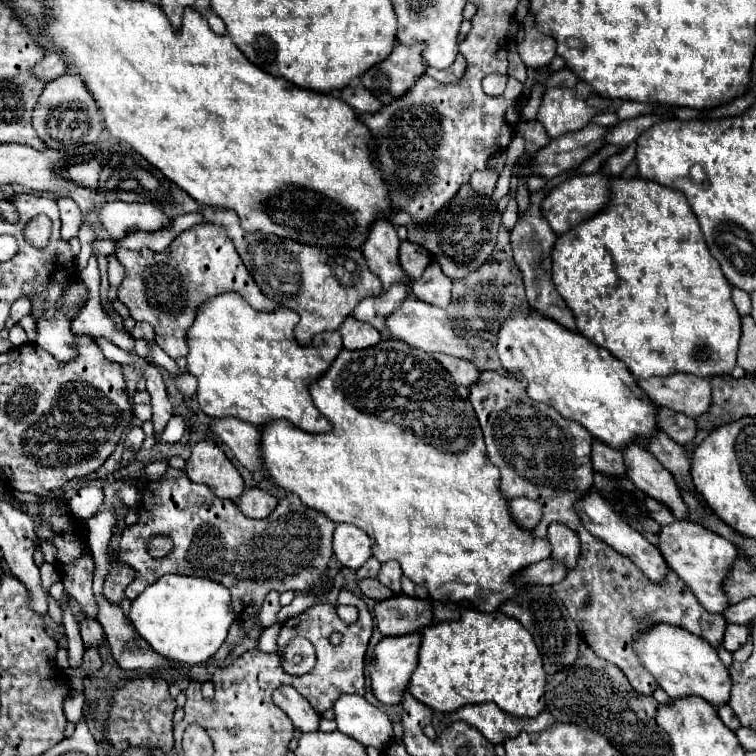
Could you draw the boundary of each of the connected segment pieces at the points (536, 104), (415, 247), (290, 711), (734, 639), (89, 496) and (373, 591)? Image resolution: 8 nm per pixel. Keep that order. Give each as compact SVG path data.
M536 84L532 94L530 94L530 100L526 102L526 106L522 108L522 118L526 120L536 120L536 114L538 114L538 108L540 108L540 100L542 100L542 94L544 90Z
M410 240L400 242L400 266L412 280L422 276L424 268L430 264L430 260L432 260L430 254L420 244L414 244Z
M288 684L278 686L272 694L272 700L280 710L284 710L288 714L288 718L292 718L294 728L298 728L302 732L318 730L318 720L320 720L318 712L292 686L288 686Z
M728 624L722 646L724 646L728 652L734 652L734 650L742 648L742 646L748 642L748 634L750 634L748 626L742 626L742 624Z
M84 486L84 488L76 490L76 494L70 498L70 512L74 516L80 516L80 518L86 520L86 518L94 516L100 510L102 500L104 500L102 488Z
M366 578L362 582L358 582L358 588L372 600L380 602L380 600L388 600L388 598L394 598L398 594L394 594L392 590L386 590L386 586L380 586L380 582L376 578Z

